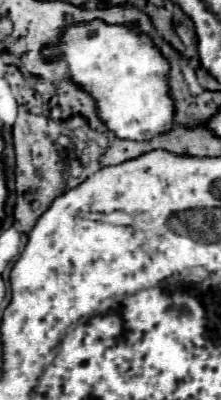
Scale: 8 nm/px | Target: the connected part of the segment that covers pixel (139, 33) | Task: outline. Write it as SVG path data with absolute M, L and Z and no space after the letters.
M105 20L75 22L69 24L57 44L41 48L41 56L47 60L61 58L67 64L69 78L75 86L91 94L95 100L99 120L121 140L151 140L157 134L165 134L179 124L175 122L175 100L169 90L169 60L153 44L153 40L141 30L139 24L107 24Z

